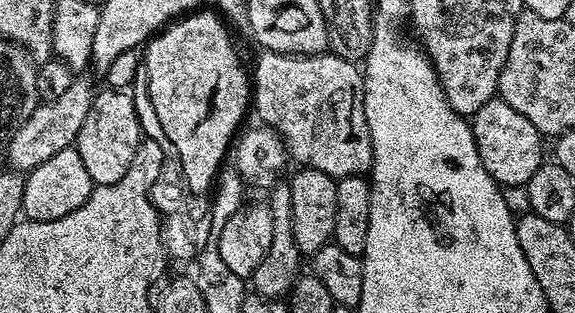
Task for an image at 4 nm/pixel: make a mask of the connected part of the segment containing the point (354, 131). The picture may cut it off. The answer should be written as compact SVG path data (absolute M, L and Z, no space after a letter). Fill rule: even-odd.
M259 52L258 62L252 65L252 109L258 112L258 117L263 126L275 129L286 145L286 152L291 158L299 162L299 166L316 171L324 171L324 175L335 179L340 177L360 177L369 174L374 156L372 155L372 135L368 131L368 119L364 119L364 87L362 86L363 70L355 62L337 57L332 52L314 53L311 57L304 57L296 53L268 53Z

